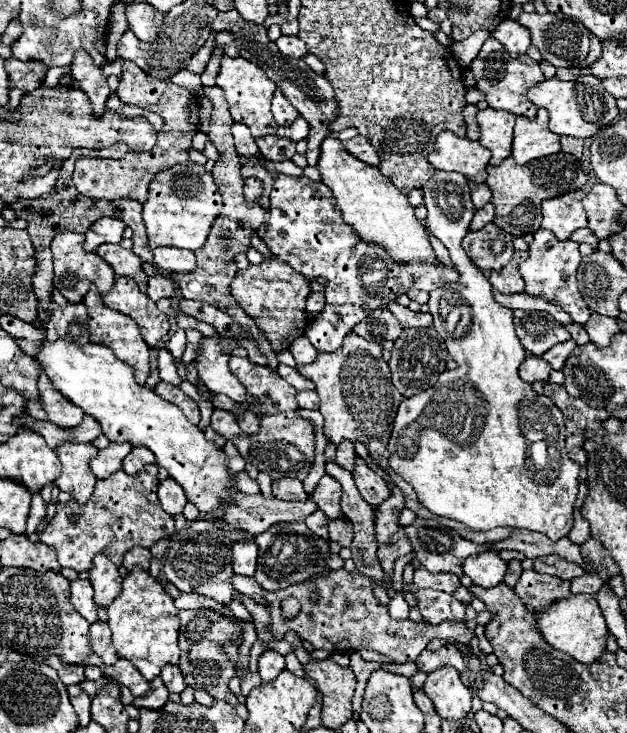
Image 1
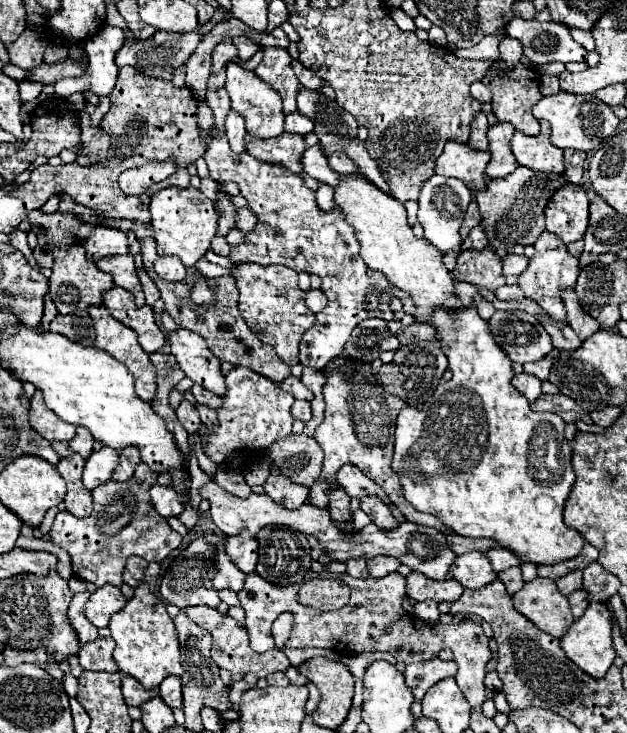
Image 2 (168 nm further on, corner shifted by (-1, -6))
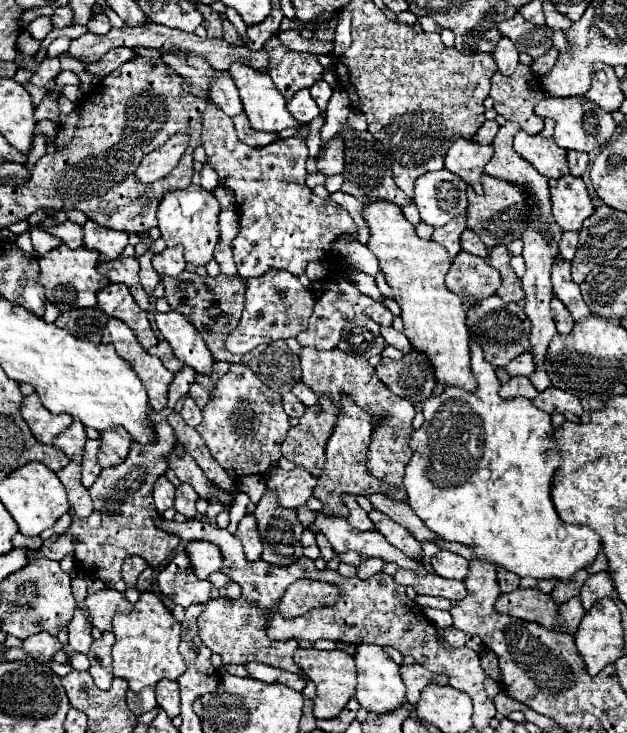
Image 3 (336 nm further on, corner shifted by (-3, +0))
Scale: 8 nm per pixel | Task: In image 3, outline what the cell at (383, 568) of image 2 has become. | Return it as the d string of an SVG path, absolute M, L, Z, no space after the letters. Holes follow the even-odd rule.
M367 559L367 561L363 561L359 567L357 567L357 577L359 579L369 579L371 575L375 575L375 573L379 573L381 569L383 569L383 561L379 561L379 559Z

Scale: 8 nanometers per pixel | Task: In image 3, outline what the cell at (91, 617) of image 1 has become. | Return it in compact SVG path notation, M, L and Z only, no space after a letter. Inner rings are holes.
M77 609L71 623L69 623L69 641L67 641L67 647L65 647L67 659L71 661L71 655L75 655L75 653L87 653L91 643L93 643L91 623L83 615L83 611Z

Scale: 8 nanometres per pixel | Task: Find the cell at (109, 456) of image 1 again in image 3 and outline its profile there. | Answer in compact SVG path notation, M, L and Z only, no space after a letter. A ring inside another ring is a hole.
M89 439L83 447L83 463L81 463L81 483L85 489L89 489L93 485L93 481L97 479L99 471L101 471L101 465L97 461L97 451L99 449L99 441L97 439Z

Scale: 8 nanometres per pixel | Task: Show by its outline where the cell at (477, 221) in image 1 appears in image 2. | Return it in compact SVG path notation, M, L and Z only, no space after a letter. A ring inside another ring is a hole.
M481 225L473 227L471 233L467 235L467 239L463 241L463 249L485 249L487 247L487 235L485 229Z

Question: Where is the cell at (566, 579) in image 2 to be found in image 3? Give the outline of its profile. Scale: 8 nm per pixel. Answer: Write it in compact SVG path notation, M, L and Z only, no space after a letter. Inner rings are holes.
M583 569L583 573L577 573L575 575L575 581L571 581L571 585L555 585L555 589L553 589L553 593L551 593L551 597L553 597L553 601L557 603L557 605L561 605L561 603L565 603L565 601L569 601L571 597L577 597L579 595L579 591L581 591L581 587L583 587L583 583L587 581L587 571Z

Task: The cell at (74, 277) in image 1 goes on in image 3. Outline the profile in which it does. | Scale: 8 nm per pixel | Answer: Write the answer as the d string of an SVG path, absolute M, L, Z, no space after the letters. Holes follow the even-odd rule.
M61 245L49 253L45 253L39 259L41 273L39 273L39 285L45 287L45 297L49 303L53 303L59 311L67 309L81 309L81 307L95 307L97 305L97 291L107 287L107 277L99 277L97 265L99 265L99 253L87 247L79 249L67 249L67 245Z

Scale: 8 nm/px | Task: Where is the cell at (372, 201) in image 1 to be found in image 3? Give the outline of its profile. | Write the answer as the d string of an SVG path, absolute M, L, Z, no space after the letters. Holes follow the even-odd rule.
M373 201L365 205L363 217L371 229L367 247L379 259L379 267L387 277L393 299L401 307L401 319L405 325L403 333L411 341L411 347L427 355L437 383L445 387L461 387L473 393L477 389L477 381L469 363L469 333L465 325L467 311L463 299L455 297L445 285L445 275L451 265L447 251L435 241L417 237L415 227L403 217L397 205L387 201Z

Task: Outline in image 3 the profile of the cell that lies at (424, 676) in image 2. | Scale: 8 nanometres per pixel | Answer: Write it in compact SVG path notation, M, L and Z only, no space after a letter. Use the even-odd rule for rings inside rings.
M413 663L413 665L403 665L399 673L401 673L401 679L403 679L405 687L407 687L405 699L407 699L411 705L415 705L415 703L419 701L421 691L423 691L429 683L437 683L437 685L445 685L445 683L447 683L447 677L435 675L435 673L427 671L427 669L423 669L423 665L417 665L417 663Z

